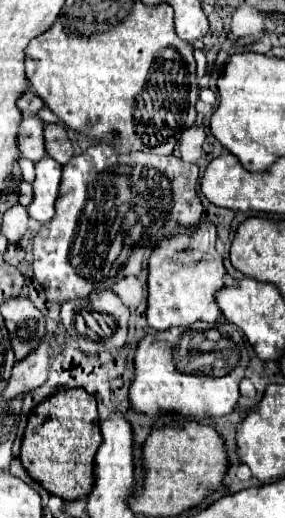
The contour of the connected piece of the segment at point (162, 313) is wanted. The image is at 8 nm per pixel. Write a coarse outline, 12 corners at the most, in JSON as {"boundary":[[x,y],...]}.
{"boundary":[[180,231],[148,259],[148,325],[216,323],[224,261],[182,263]]}

